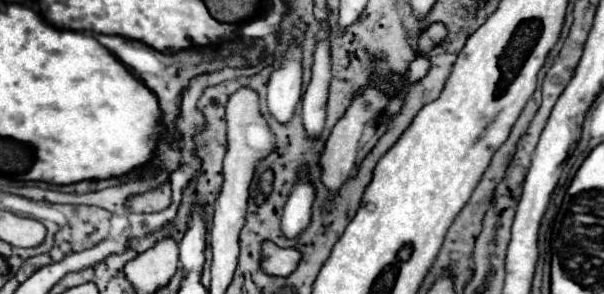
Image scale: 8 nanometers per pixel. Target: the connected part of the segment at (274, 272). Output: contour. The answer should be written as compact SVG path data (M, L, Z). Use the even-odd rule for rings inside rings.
M271 240L261 244L261 268L269 276L289 276L301 262L297 248L281 248Z

